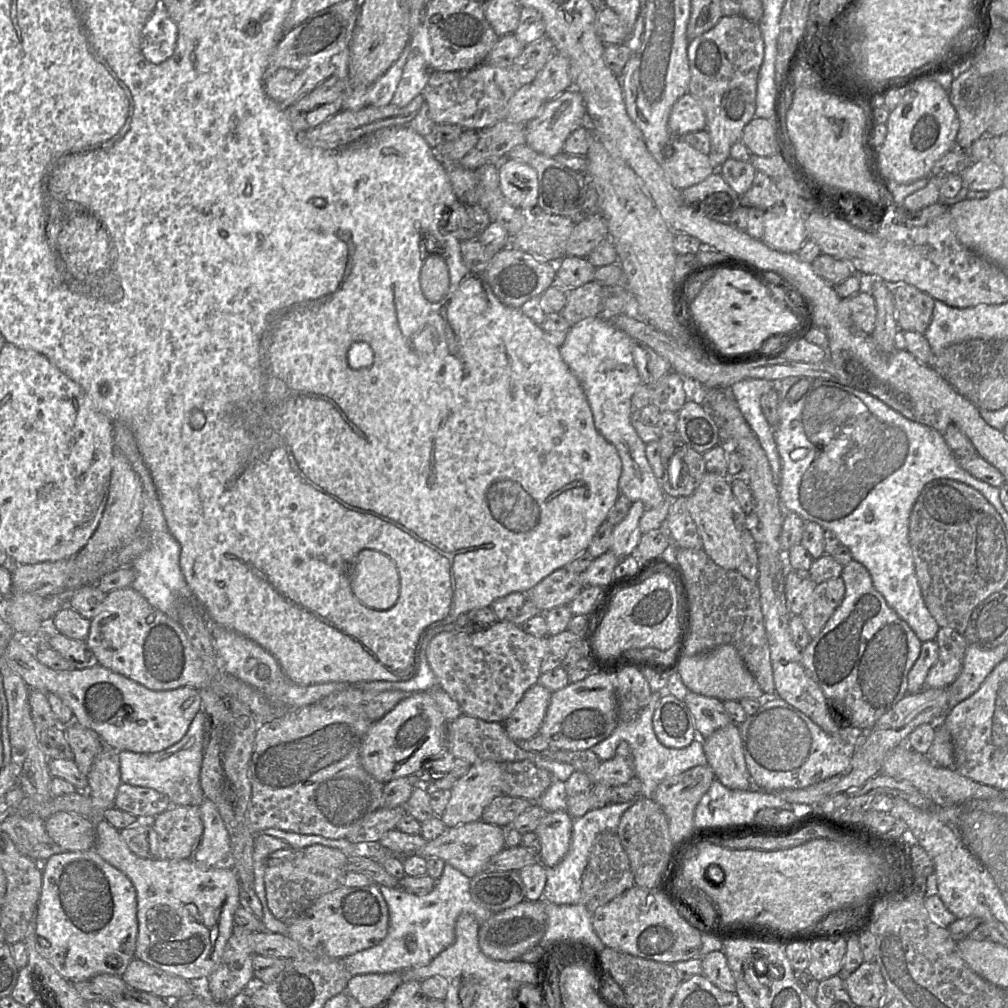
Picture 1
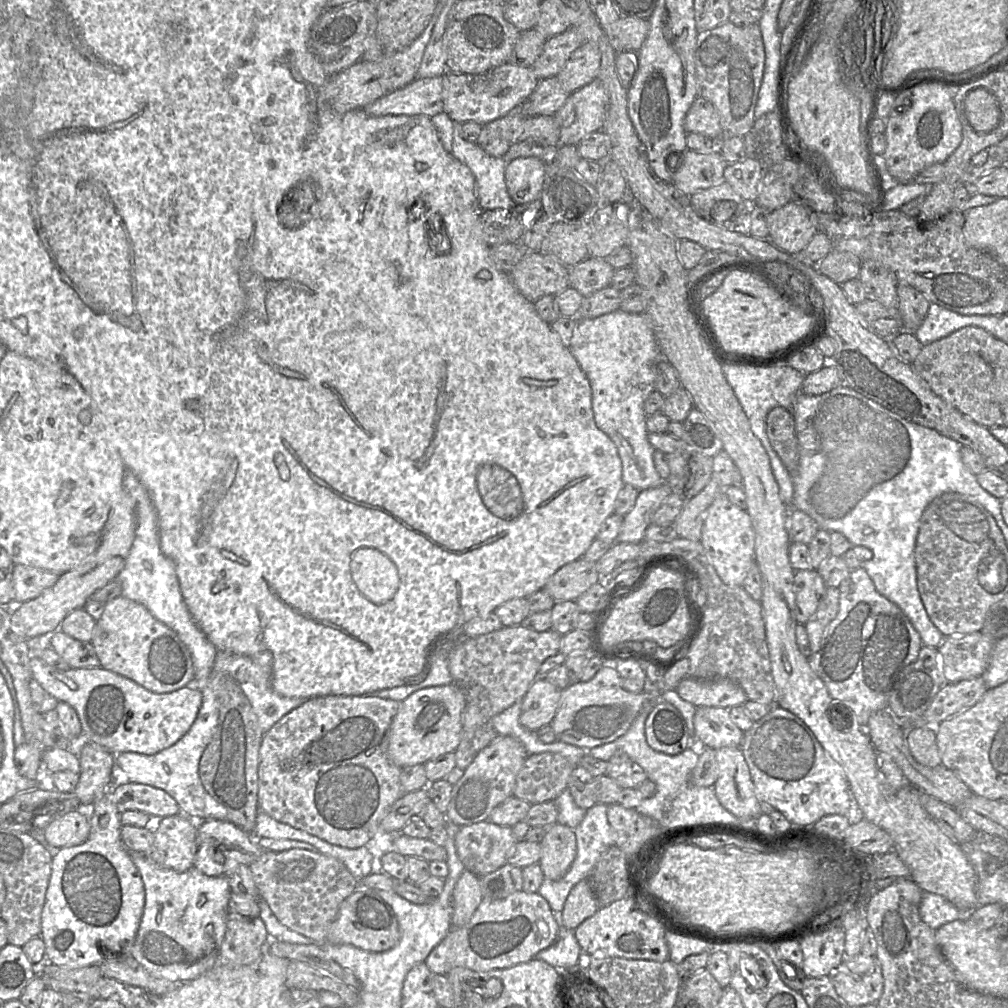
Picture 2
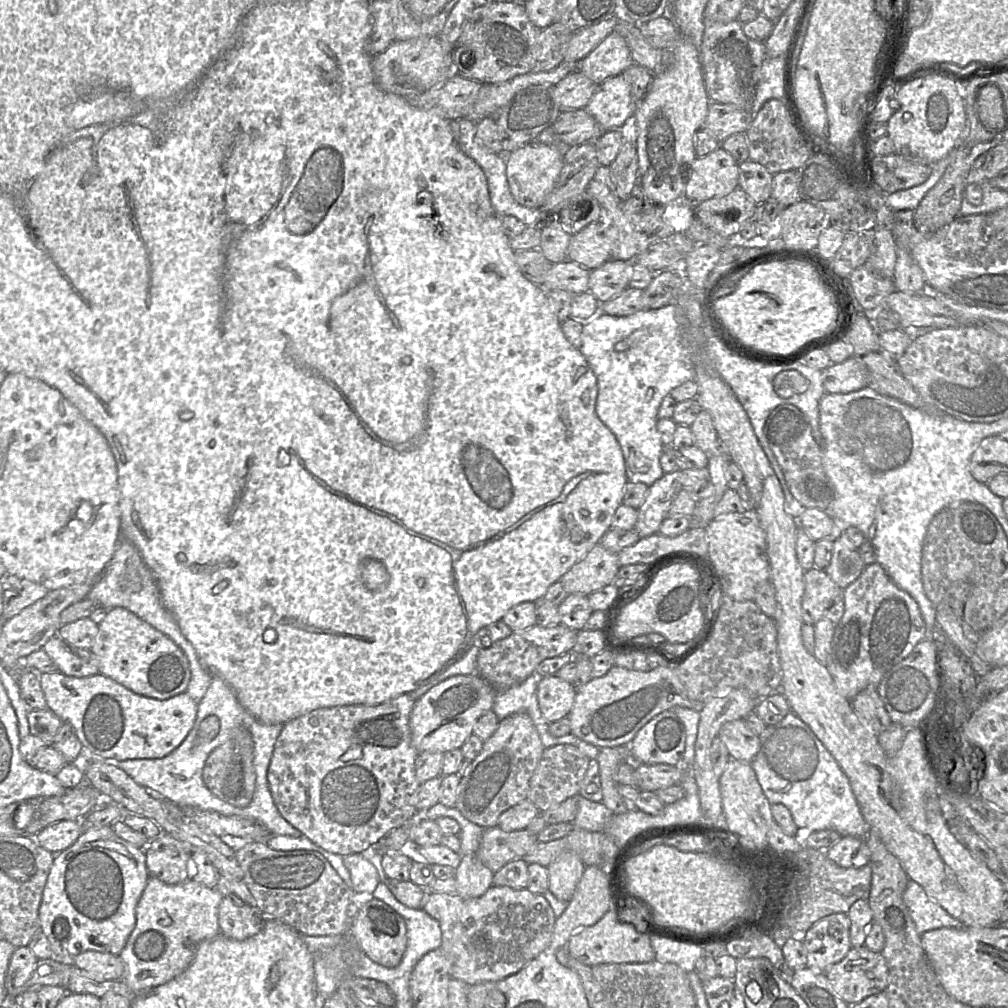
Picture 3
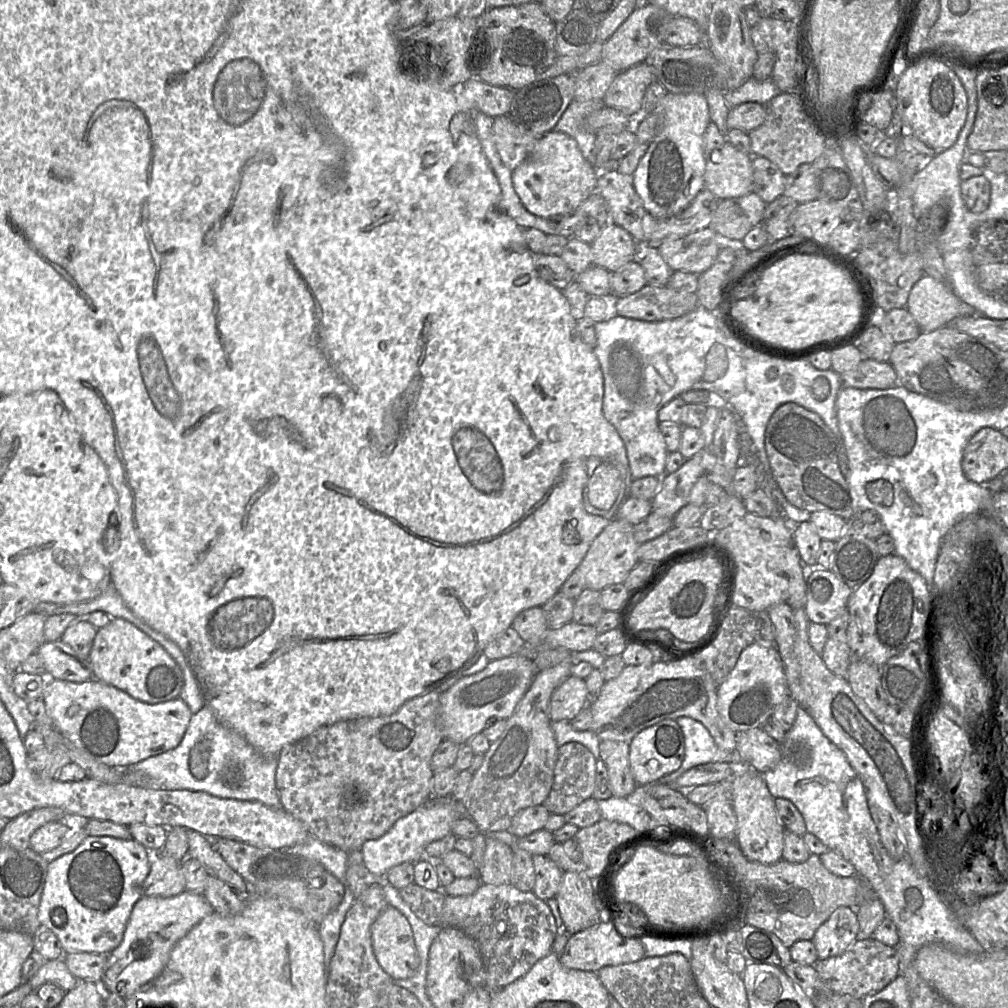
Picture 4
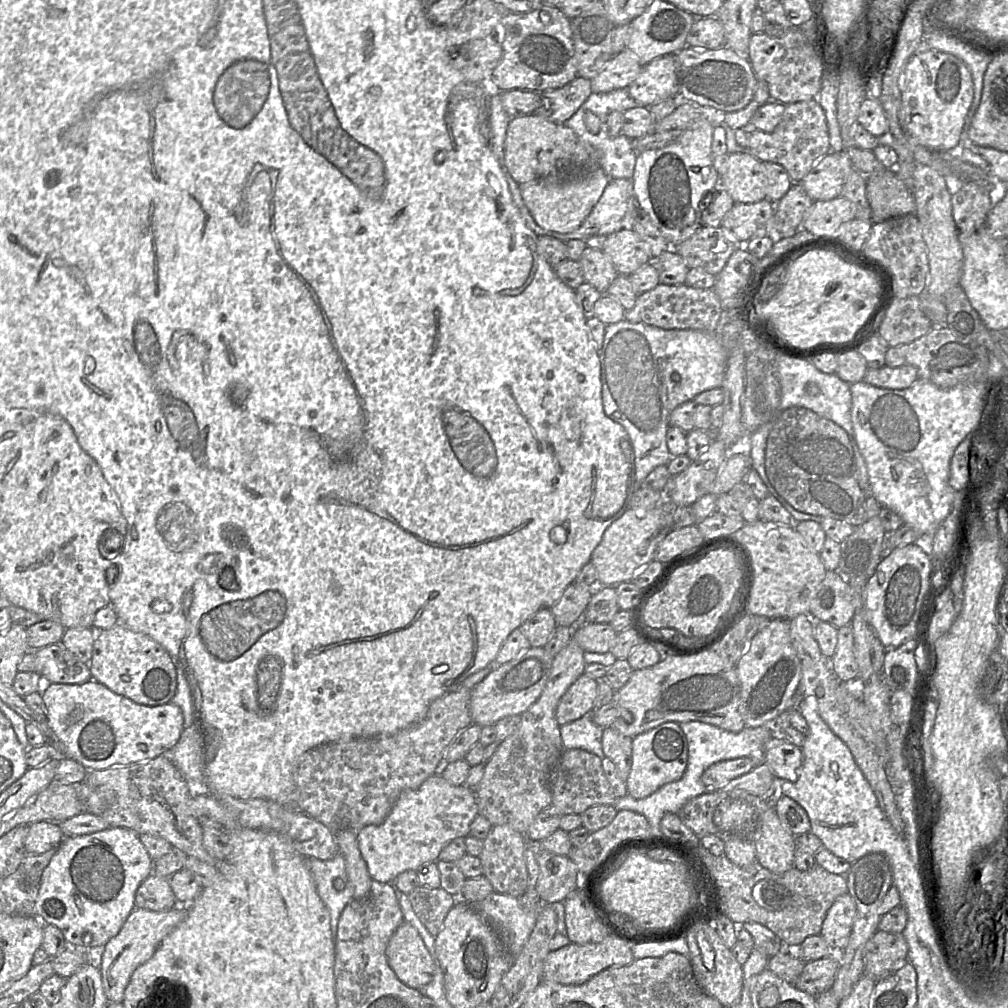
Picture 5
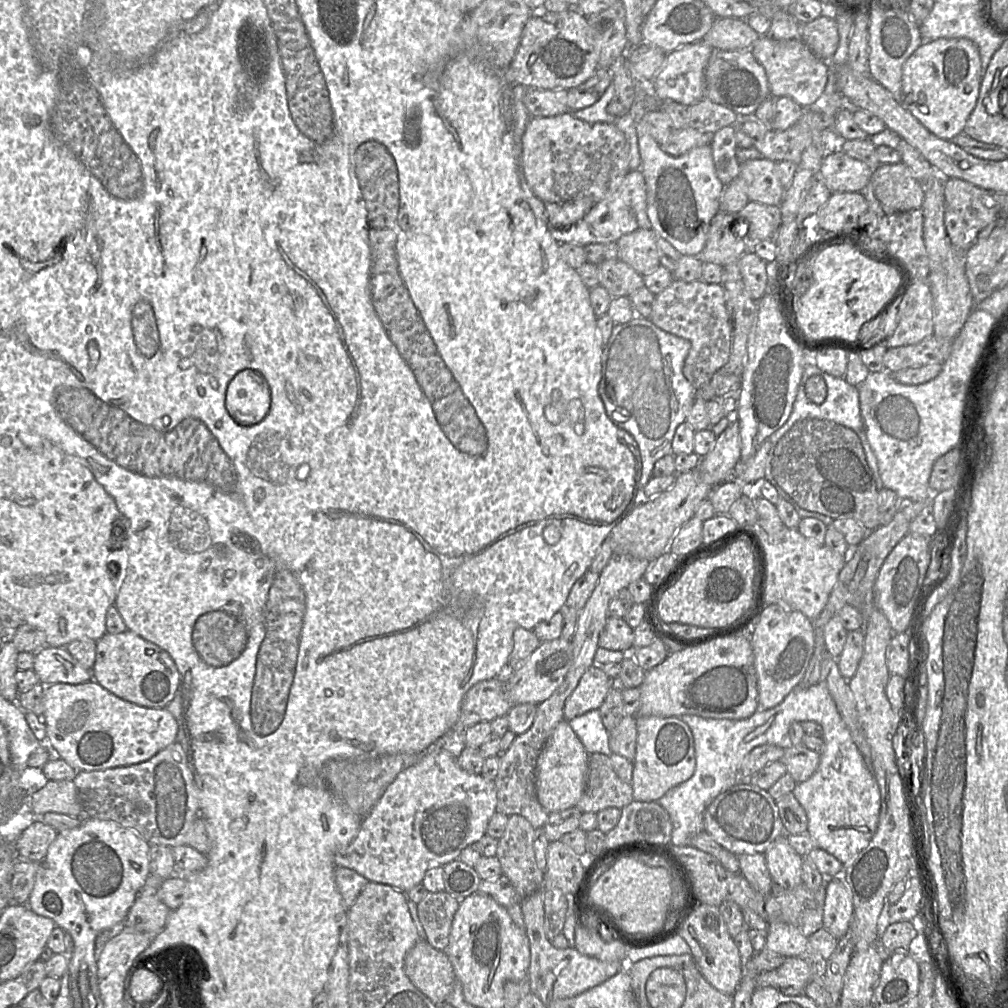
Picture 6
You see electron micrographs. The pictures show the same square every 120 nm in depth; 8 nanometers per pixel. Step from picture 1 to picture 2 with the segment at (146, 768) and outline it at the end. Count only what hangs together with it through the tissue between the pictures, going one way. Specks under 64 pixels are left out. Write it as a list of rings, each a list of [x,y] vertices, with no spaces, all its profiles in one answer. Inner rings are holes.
[[[208,679],[200,686],[200,689],[202,701],[196,719],[186,734],[175,744],[154,755],[134,752],[115,754],[115,764],[119,773],[122,774],[120,779],[164,790],[177,802],[180,813],[183,815],[196,821],[208,819],[229,821],[226,808],[205,791],[199,778],[199,761],[212,740],[219,717],[213,681]]]

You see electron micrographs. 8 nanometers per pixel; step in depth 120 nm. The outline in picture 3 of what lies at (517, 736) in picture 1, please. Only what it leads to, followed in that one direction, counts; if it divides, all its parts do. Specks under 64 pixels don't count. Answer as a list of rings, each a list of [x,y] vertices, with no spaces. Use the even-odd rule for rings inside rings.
[[[556,674],[541,678],[537,686],[539,708],[549,723],[558,721],[569,714],[575,696],[575,686]]]

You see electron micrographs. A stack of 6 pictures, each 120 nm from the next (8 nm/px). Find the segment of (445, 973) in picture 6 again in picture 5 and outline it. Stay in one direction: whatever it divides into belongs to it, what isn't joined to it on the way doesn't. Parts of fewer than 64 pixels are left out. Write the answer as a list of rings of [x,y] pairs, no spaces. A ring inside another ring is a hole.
[[[405,920],[391,936],[385,953],[390,968],[406,986],[419,990],[433,979],[433,959],[417,930]]]

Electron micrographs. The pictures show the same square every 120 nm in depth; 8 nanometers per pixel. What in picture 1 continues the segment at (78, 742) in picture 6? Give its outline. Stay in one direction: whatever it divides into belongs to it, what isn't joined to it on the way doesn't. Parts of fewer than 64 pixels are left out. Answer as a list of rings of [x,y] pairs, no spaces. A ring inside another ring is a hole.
[[[18,635],[7,645],[5,659],[31,690],[60,696],[72,709],[75,722],[95,731],[105,746],[118,752],[154,753],[169,748],[183,738],[202,708],[200,691],[192,686],[151,690],[100,664],[85,669],[53,670],[28,651]]]

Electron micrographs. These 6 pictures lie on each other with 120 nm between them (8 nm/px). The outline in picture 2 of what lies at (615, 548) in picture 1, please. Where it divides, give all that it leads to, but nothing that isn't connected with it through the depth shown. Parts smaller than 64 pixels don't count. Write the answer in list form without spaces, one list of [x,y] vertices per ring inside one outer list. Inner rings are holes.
[[[665,482],[641,491],[633,508],[623,517],[616,542],[638,543],[644,540],[644,532],[651,524],[652,515],[670,493],[671,489]]]

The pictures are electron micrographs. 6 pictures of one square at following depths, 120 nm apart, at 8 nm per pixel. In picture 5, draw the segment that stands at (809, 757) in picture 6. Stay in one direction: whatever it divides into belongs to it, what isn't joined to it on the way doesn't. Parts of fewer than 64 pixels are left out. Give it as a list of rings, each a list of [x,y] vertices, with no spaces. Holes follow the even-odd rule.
[[[771,738],[764,746],[763,762],[770,767],[776,778],[795,781],[799,776],[799,768],[803,762],[802,749],[785,739]]]

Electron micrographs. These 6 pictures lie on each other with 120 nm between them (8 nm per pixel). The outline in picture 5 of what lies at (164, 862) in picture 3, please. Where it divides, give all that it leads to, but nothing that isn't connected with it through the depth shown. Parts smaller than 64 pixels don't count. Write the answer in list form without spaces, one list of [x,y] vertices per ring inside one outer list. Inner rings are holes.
[[[149,875],[139,886],[135,895],[135,908],[154,912],[172,909],[176,899],[168,878]]]

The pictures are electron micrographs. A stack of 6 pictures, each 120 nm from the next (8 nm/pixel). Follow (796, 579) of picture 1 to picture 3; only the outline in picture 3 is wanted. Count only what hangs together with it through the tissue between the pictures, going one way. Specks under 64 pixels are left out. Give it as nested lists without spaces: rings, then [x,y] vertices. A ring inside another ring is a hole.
[[[812,567],[804,572],[802,618],[805,624],[814,625],[833,605],[835,598],[843,594],[824,569]]]

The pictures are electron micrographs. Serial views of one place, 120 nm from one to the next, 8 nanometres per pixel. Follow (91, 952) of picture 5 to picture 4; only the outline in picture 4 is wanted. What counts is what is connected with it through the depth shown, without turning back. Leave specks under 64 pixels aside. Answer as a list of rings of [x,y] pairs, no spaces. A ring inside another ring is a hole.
[[[88,952],[65,954],[64,961],[78,980],[87,980],[100,983],[105,971],[108,954],[97,954]]]

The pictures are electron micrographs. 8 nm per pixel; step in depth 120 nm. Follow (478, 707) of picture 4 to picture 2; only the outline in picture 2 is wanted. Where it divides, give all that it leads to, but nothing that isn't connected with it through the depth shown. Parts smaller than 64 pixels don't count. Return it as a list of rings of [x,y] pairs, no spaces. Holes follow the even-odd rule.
[[[455,684],[420,689],[400,702],[386,738],[388,758],[398,767],[424,764],[445,753],[454,752],[460,744],[463,725],[461,715],[467,705],[464,692]]]

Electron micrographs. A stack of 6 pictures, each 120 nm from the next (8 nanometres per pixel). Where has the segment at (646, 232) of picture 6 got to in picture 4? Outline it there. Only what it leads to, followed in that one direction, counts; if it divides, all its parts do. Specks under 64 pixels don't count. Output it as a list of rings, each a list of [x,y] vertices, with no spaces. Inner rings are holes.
[[[613,222],[602,226],[599,236],[591,243],[593,265],[609,272],[620,269],[632,260],[637,260],[641,248],[633,237]]]

